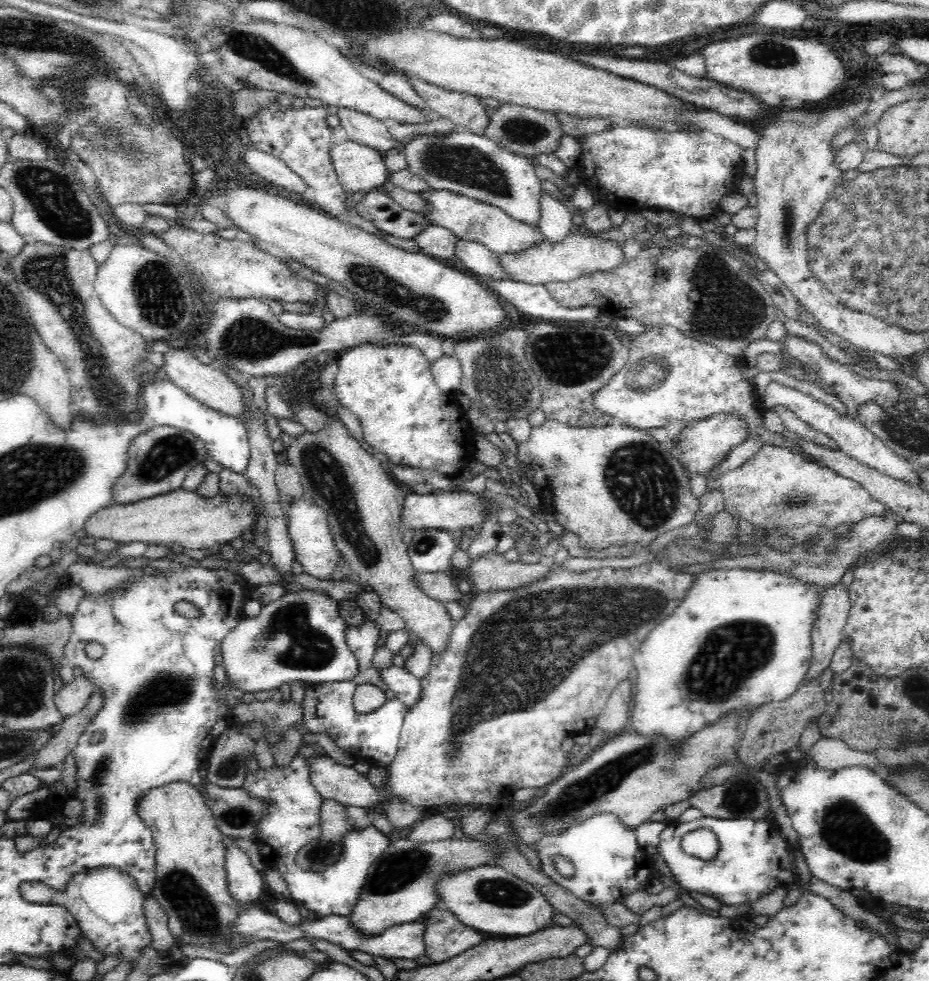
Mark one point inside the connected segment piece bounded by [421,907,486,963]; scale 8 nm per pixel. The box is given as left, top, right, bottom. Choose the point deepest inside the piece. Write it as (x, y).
(446, 937)

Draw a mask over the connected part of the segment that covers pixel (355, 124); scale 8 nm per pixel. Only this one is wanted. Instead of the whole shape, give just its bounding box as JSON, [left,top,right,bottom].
[338,108,404,150]

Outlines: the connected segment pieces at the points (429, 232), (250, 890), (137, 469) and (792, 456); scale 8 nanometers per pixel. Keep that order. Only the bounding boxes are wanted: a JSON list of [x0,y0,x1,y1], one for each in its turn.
[[412,223,457,262],[223,836,264,904],[112,426,208,504],[707,445,885,540]]

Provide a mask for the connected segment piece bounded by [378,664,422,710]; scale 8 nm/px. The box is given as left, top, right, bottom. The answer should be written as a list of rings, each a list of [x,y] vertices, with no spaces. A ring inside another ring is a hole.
[[[392,664],[386,670],[378,670],[383,682],[388,685],[388,688],[406,705],[407,710],[410,710],[418,698],[420,698],[421,680],[407,672],[405,668]]]

